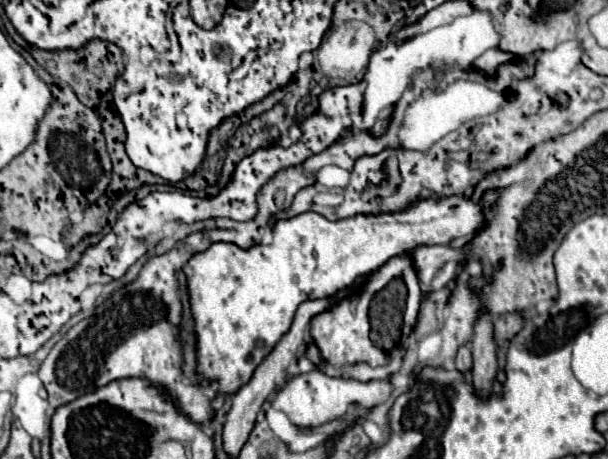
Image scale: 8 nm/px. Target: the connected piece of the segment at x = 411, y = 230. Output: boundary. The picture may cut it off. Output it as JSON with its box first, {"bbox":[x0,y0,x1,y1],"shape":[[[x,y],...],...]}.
{"bbox":[189,198,483,394],"shape":[[[429,198],[411,206],[405,212],[397,214],[377,214],[377,216],[355,216],[347,220],[325,220],[315,212],[299,214],[291,220],[281,220],[273,226],[273,244],[269,246],[253,246],[249,250],[241,250],[235,244],[211,244],[211,248],[203,254],[195,254],[189,262],[193,276],[189,278],[189,294],[191,294],[191,312],[195,318],[197,332],[197,360],[199,360],[199,376],[205,380],[217,380],[221,386],[221,394],[237,392],[243,384],[249,382],[255,368],[263,362],[263,358],[273,350],[283,334],[291,328],[295,310],[301,302],[313,298],[333,296],[337,290],[351,286],[361,276],[377,270],[393,256],[403,252],[411,252],[419,246],[445,244],[455,236],[473,234],[483,222],[483,212],[479,202],[465,198]]]}

